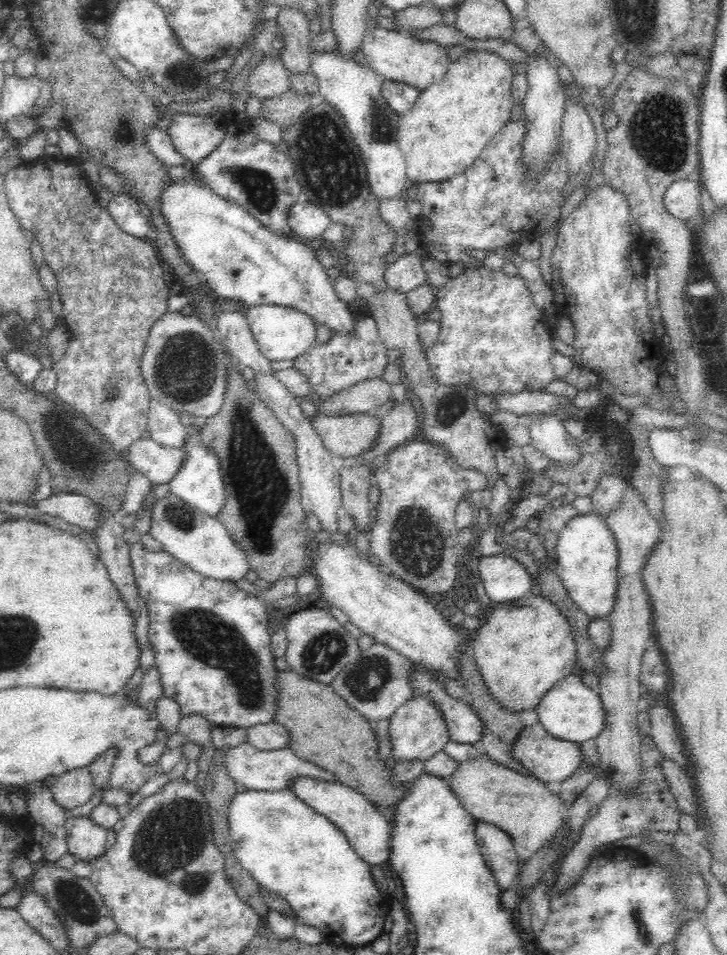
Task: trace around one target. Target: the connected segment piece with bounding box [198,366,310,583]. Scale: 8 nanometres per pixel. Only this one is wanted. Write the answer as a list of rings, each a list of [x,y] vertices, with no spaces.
[[[234,366],[230,368],[227,379],[224,404],[221,405],[220,412],[200,421],[202,432],[198,432],[198,440],[202,440],[202,444],[216,454],[223,474],[226,498],[216,518],[247,555],[248,570],[254,571],[258,578],[272,583],[282,576],[298,577],[308,569],[307,545],[310,539],[304,524],[306,507],[299,479],[295,437],[284,428],[265,403],[246,388],[246,380]]]

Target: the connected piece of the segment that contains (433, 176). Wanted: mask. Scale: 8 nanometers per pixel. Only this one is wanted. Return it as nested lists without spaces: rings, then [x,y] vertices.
[[[466,50],[451,62],[444,78],[420,91],[410,110],[400,115],[397,143],[405,158],[407,178],[435,183],[468,168],[488,140],[510,121],[512,63],[490,50]]]

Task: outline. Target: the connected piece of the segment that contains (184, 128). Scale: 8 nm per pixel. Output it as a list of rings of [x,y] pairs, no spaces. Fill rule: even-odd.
[[[176,113],[171,118],[166,132],[188,166],[195,166],[214,151],[216,146],[221,146],[220,141],[226,132],[218,125],[220,120],[223,117],[219,114],[205,117]]]

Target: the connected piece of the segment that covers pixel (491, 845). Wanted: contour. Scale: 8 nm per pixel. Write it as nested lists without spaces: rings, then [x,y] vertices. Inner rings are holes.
[[[478,821],[476,836],[484,862],[504,891],[516,887],[520,866],[512,837],[495,824]]]

